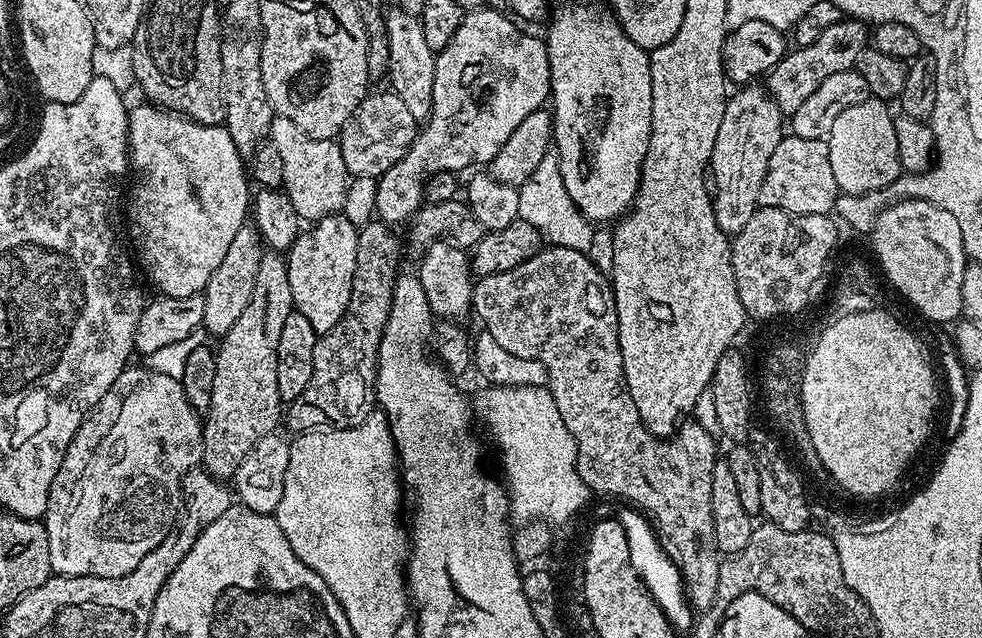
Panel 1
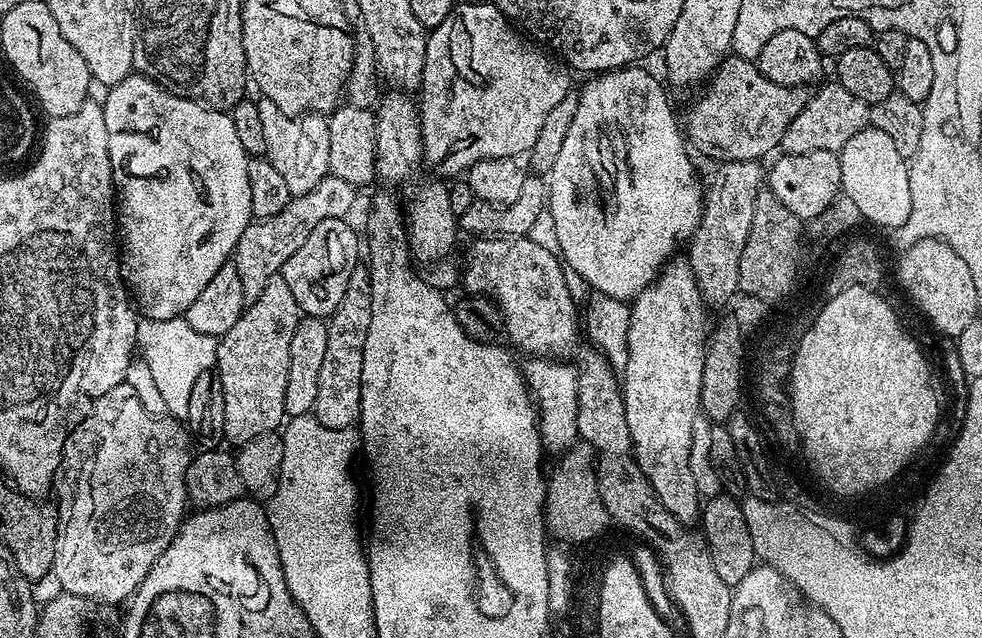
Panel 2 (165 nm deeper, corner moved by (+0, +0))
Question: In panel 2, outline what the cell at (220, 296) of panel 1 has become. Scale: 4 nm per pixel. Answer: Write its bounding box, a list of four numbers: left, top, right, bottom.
[234,174,357,301]

